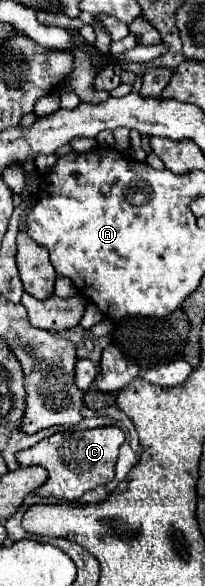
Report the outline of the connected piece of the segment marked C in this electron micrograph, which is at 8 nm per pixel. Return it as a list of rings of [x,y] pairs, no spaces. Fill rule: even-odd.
[[[96,427],[80,431],[78,437],[72,433],[54,433],[30,449],[18,451],[16,459],[20,465],[42,465],[48,471],[48,481],[36,489],[36,495],[56,497],[66,501],[80,499],[86,491],[106,485],[114,477],[114,463],[118,449],[124,443],[124,431],[120,427]]]

